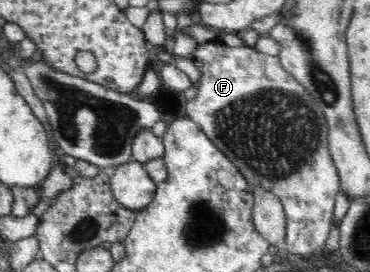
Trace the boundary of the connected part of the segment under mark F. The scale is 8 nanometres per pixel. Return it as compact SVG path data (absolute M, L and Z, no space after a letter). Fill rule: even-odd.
M206 42L199 44L194 52L187 57L194 62L194 67L200 72L198 80L194 80L197 95L186 103L187 116L192 119L202 129L207 137L236 165L236 168L243 174L243 177L249 184L255 184L275 196L281 201L286 215L286 240L284 240L285 254L302 254L309 256L322 250L326 244L330 230L332 230L332 214L334 214L335 198L340 192L340 175L338 169L332 160L332 155L328 150L328 123L324 118L324 113L317 103L317 97L311 95L306 87L302 86L296 78L292 77L288 71L283 68L280 60L276 56L260 54L255 47L230 47L223 42Z

